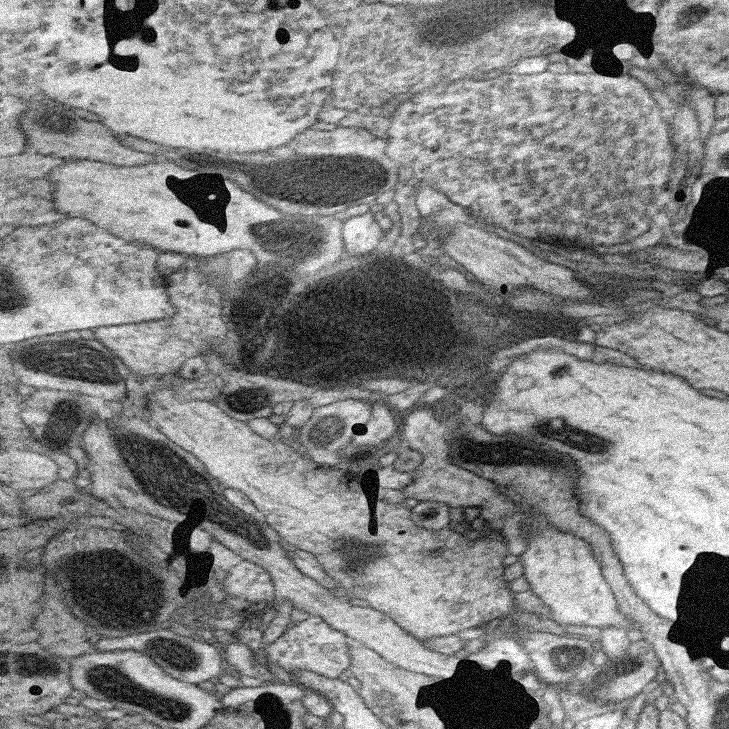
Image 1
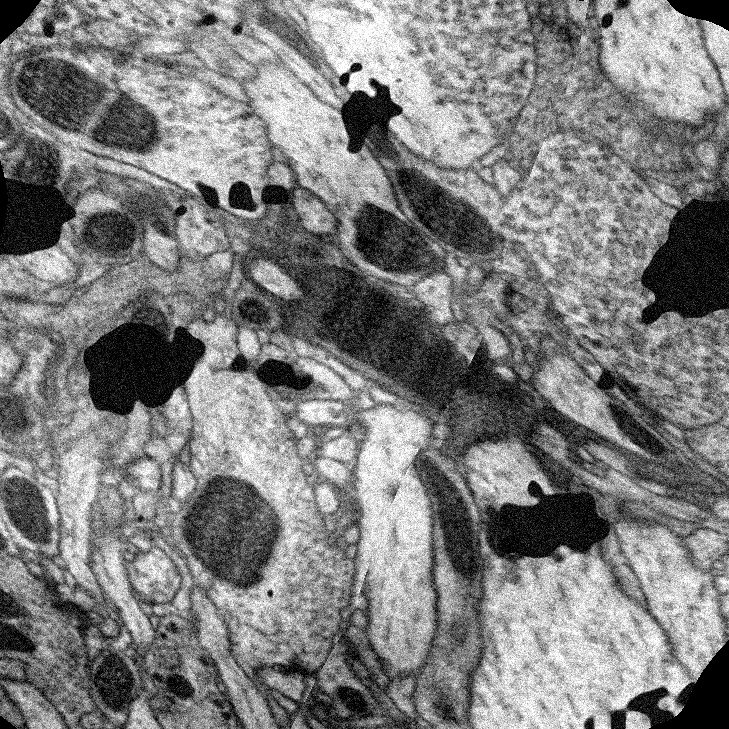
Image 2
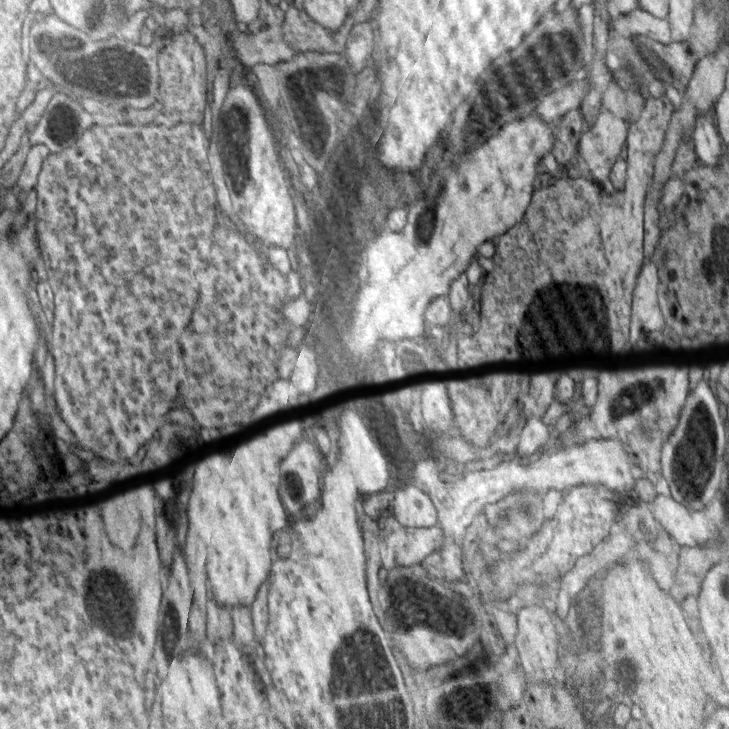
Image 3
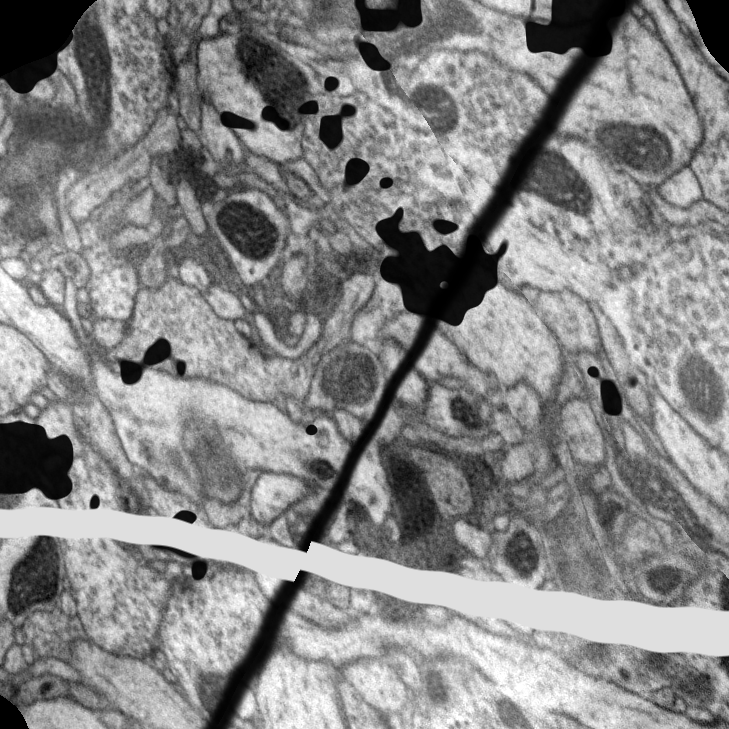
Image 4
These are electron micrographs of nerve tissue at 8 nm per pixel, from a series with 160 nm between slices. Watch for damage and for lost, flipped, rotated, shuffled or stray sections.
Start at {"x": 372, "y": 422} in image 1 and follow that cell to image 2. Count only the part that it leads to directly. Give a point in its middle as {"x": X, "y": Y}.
{"x": 321, "y": 413}

